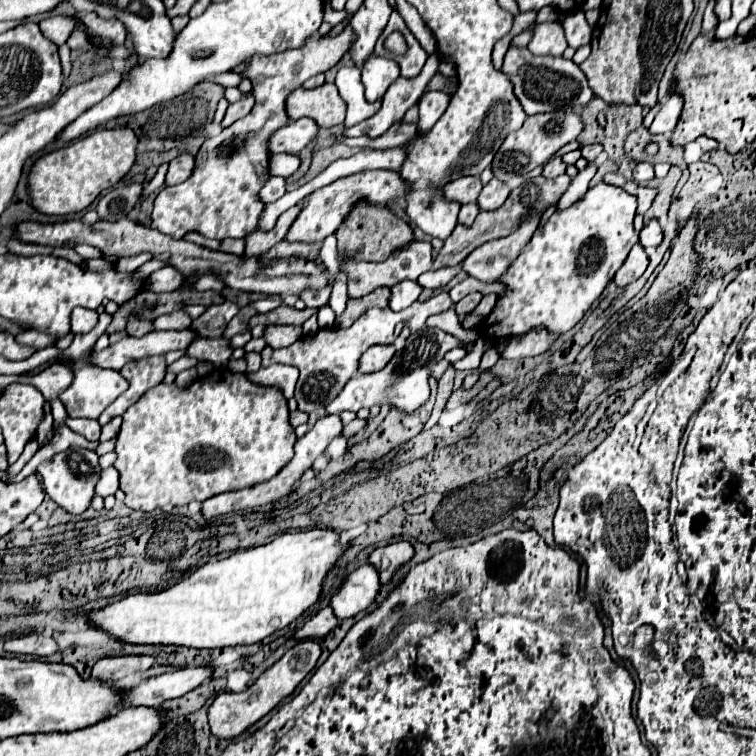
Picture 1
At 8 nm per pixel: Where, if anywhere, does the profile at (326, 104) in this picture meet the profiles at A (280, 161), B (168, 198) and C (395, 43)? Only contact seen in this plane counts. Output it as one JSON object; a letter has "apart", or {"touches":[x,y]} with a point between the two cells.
{"A":"apart","B":{"touches":[286,103]},"C":"apart"}

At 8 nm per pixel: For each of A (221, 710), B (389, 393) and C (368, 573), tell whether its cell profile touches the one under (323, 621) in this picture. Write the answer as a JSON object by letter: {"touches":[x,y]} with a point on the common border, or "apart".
{"A":{"touches":[308,638]},"B":"apart","C":{"touches":[333,612]}}

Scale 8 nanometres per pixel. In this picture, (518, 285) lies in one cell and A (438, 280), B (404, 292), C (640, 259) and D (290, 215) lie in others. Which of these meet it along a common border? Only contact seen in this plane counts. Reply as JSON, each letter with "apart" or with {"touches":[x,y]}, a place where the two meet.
{"A":"apart","B":"apart","C":{"touches":[625,260]},"D":"apart"}

